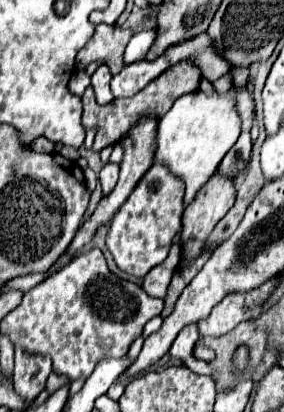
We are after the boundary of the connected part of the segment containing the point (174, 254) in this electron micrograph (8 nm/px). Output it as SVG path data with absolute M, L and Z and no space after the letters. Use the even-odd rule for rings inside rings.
M176 241L176 243L170 247L168 257L166 257L160 265L152 267L152 269L148 271L148 275L144 277L144 283L142 283L144 291L146 291L148 295L154 295L154 297L166 297L170 279L172 279L172 275L174 275L174 269L178 267L178 263L180 263L180 245L178 245L178 241Z

